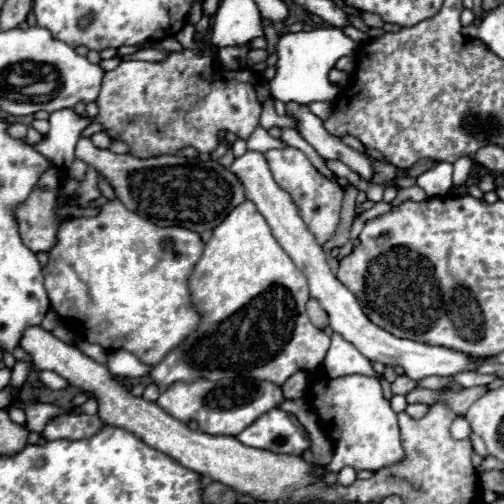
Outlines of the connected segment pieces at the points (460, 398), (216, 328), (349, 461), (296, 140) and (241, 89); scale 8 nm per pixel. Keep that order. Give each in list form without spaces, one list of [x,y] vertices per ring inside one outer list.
[[[474,386],[474,388],[464,388],[462,392],[450,392],[450,394],[446,394],[446,404],[458,416],[464,416],[466,410],[470,408],[470,404],[476,402],[480,396],[484,396],[488,390],[490,390],[488,386]]]
[[[244,200],[244,204],[236,206],[224,218],[224,222],[214,228],[214,234],[206,242],[204,254],[190,276],[190,294],[192,304],[202,314],[202,322],[176,350],[172,350],[160,364],[150,368],[148,376],[158,384],[160,390],[166,390],[174,382],[192,382],[196,378],[220,380],[228,376],[250,376],[284,384],[286,378],[290,378],[300,368],[318,372],[330,346],[330,336],[308,320],[304,308],[306,276],[294,266],[292,258],[276,242],[270,226],[254,202]]]
[[[352,374],[334,380],[316,380],[312,384],[312,404],[320,416],[320,422],[332,420],[332,430],[328,434],[334,444],[334,458],[326,466],[326,472],[340,472],[344,466],[358,470],[380,470],[394,466],[406,458],[400,444],[400,430],[396,412],[382,394],[380,380],[374,376]]]
[[[284,128],[280,138],[282,138],[288,146],[302,150],[302,152],[308,156],[308,160],[310,160],[310,162],[312,162],[312,164],[314,164],[314,166],[316,166],[324,176],[328,176],[328,178],[334,176],[334,174],[324,166],[324,160],[318,156],[318,152],[316,152],[316,150],[314,150],[314,148],[312,148],[312,146],[310,146],[310,144],[308,144],[308,142],[306,142],[306,140],[304,140],[304,138],[294,130],[294,128]]]
[[[206,48],[202,56],[198,56],[194,50],[184,50],[180,54],[168,54],[168,60],[164,62],[122,62],[116,70],[104,74],[96,104],[100,108],[96,122],[104,124],[106,132],[114,140],[126,142],[130,146],[130,152],[136,156],[176,154],[186,146],[210,154],[218,146],[222,132],[234,132],[236,136],[246,140],[258,126],[262,112],[262,106],[256,100],[256,76],[248,70],[216,68],[214,72],[214,58]]]

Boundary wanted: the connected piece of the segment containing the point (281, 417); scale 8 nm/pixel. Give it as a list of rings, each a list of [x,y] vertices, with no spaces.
[[[272,408],[236,436],[242,444],[274,454],[302,456],[310,448],[310,436],[294,414]]]

